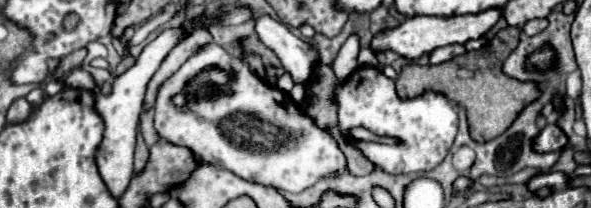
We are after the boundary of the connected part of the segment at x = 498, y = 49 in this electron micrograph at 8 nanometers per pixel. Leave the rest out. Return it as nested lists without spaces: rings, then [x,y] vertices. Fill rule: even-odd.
[[[507,26],[487,46],[483,46],[477,52],[467,52],[439,66],[419,66],[419,64],[403,66],[399,78],[395,80],[397,96],[409,100],[421,96],[423,92],[443,94],[465,110],[469,122],[469,134],[475,142],[489,142],[497,138],[517,118],[517,112],[521,112],[525,104],[533,102],[539,96],[533,84],[521,84],[519,80],[513,80],[501,72],[501,64],[515,50],[519,34],[521,34],[519,28]]]

